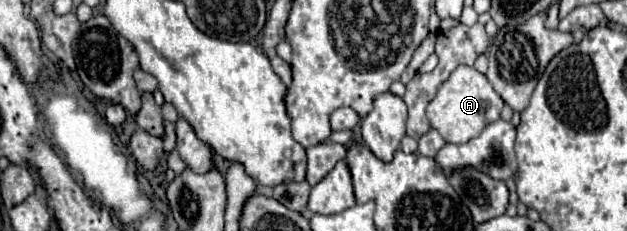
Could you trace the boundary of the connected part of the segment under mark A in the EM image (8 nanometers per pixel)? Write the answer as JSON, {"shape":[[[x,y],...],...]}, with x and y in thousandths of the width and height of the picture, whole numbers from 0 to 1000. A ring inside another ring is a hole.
{"shape":[[[734,281],[705,359],[699,411],[679,472],[679,506],[686,524],[686,550],[695,558],[711,602],[711,619],[743,619],[762,593],[775,541],[788,532],[797,506],[801,463],[804,437],[785,385],[785,359],[775,342],[775,325],[769,325],[756,290]]]}

